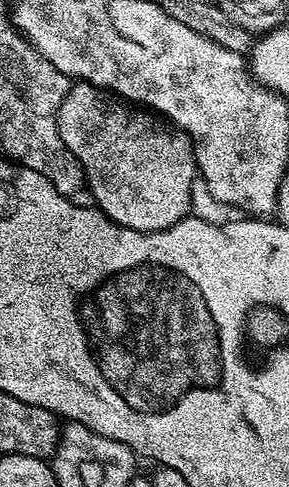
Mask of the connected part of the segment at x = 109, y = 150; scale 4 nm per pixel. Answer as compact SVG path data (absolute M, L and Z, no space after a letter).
M76 82L69 87L68 93L62 98L62 106L56 115L58 122L58 130L60 137L65 146L70 150L70 154L74 154L74 158L78 158L78 162L84 171L84 182L87 191L92 191L95 207L99 208L110 217L115 224L126 226L130 230L138 230L139 232L161 232L170 226L174 226L183 220L185 216L191 213L191 186L198 178L198 169L196 167L196 155L192 149L192 139L186 135L175 124L168 123L167 120L159 115L153 114L151 111L145 110L140 106L133 106L131 103L125 102L119 96L103 89L96 88L92 84Z

